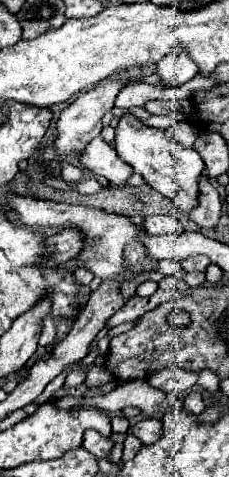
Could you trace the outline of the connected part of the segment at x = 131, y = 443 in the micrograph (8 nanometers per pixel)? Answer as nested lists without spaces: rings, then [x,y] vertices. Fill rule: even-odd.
[[[128,433],[128,437],[126,437],[126,441],[124,441],[124,453],[122,453],[122,461],[128,461],[128,459],[132,459],[136,453],[138,453],[138,449],[142,447],[142,443],[132,435],[132,433]]]

